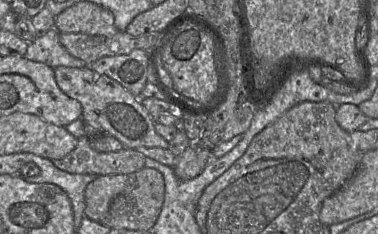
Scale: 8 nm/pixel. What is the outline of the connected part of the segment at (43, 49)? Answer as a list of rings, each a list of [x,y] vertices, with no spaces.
[[[56,28],[30,42],[24,55],[27,59],[44,63],[52,68],[59,66],[81,68],[85,62],[72,56],[60,43]]]

